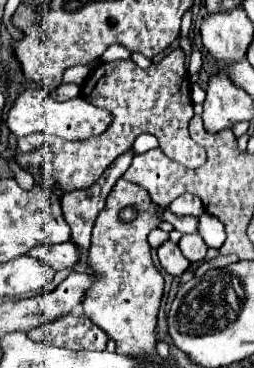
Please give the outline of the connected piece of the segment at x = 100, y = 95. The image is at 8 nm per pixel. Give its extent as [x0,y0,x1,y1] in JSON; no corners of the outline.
[49,49,205,191]

